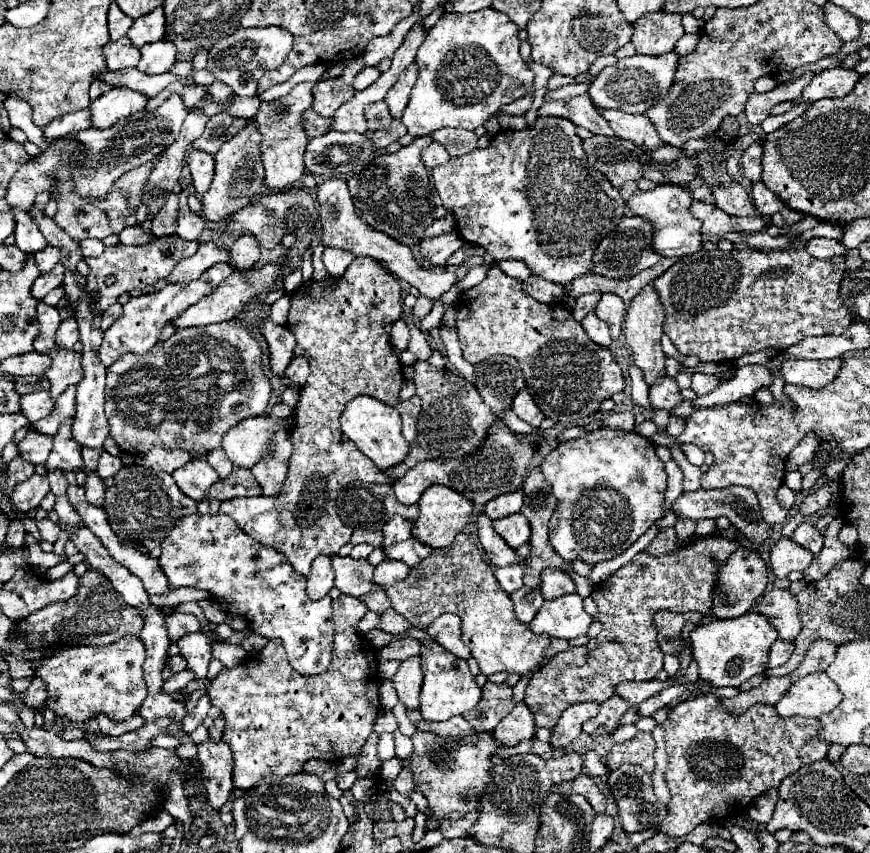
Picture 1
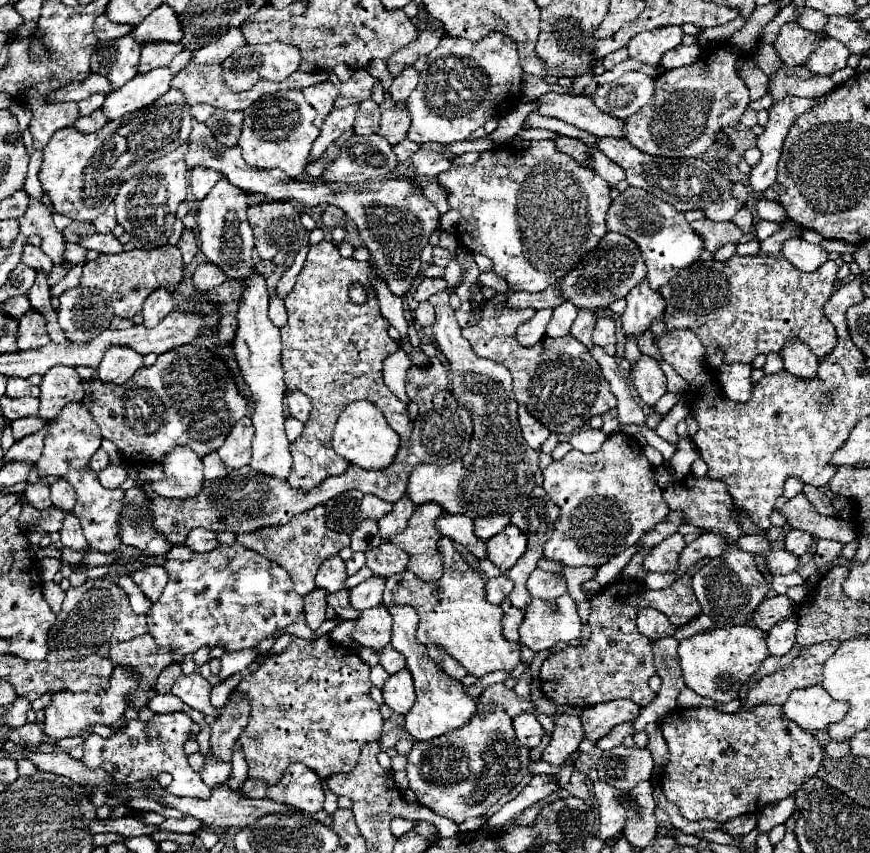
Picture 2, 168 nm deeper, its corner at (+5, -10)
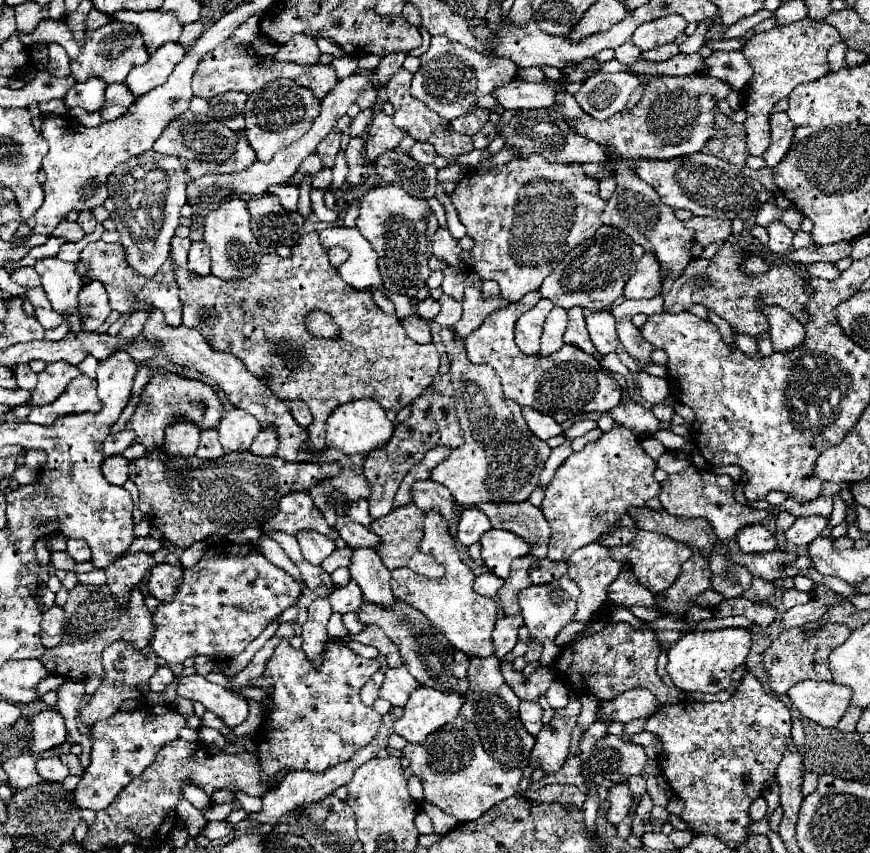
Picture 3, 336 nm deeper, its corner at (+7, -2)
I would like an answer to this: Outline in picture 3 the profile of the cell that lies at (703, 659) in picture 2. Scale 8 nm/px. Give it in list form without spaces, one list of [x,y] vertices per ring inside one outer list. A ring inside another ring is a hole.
[[[717,629],[703,633],[687,633],[675,641],[667,651],[667,675],[673,679],[675,687],[691,693],[719,693],[729,687],[729,675],[735,667],[745,663],[751,649],[751,633],[747,629]]]

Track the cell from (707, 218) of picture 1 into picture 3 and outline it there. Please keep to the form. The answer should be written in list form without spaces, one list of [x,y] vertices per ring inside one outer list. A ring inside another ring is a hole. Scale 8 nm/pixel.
[[[691,217],[685,221],[699,241],[701,247],[707,247],[715,241],[727,241],[731,237],[731,221],[729,219],[713,219],[713,217]]]

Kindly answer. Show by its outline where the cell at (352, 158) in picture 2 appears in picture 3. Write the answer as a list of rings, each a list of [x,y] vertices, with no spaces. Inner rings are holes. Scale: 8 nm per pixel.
[[[387,151],[379,157],[375,173],[385,183],[395,183],[417,199],[431,199],[435,197],[437,187],[437,167],[435,165],[421,165],[415,163],[409,155],[399,151]]]

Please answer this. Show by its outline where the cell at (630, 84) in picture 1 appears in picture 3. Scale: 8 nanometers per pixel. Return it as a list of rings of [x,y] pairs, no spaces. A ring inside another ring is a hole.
[[[595,73],[581,85],[575,99],[587,115],[605,121],[623,111],[637,85],[639,79],[629,73]]]

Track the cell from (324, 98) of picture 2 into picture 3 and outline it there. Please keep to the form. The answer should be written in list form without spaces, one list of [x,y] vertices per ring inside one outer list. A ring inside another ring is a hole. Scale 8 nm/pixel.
[[[313,65],[309,71],[305,71],[305,75],[299,75],[295,83],[313,89],[313,95],[317,99],[323,99],[335,87],[337,75],[333,71],[333,65]]]

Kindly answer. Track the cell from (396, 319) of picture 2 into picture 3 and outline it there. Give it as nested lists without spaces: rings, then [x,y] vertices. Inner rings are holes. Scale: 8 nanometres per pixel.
[[[327,227],[319,233],[321,245],[327,250],[335,246],[345,247],[349,251],[347,265],[339,269],[339,275],[353,287],[375,287],[383,291],[383,283],[377,269],[377,253],[369,249],[369,243],[359,235],[357,227]]]

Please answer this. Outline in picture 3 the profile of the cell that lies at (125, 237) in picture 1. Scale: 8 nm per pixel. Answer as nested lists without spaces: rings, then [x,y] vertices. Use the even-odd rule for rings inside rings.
[[[63,219],[63,221],[55,227],[53,237],[63,237],[65,241],[79,241],[79,239],[83,237],[83,231],[81,231],[81,227],[79,227],[77,223],[71,223],[71,221]]]

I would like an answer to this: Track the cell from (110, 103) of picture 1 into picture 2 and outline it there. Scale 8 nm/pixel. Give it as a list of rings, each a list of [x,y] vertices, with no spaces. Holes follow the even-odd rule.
[[[167,67],[153,69],[145,75],[135,75],[127,85],[113,91],[105,97],[103,111],[109,121],[115,121],[127,113],[139,111],[151,103],[155,103],[161,95],[169,91],[173,75]]]

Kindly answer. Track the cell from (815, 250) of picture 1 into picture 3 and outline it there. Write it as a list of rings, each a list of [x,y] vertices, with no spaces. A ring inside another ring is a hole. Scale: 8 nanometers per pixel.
[[[773,221],[767,225],[767,233],[769,233],[769,243],[767,247],[773,253],[787,253],[791,249],[791,239],[793,239],[793,231],[781,223],[781,221]]]

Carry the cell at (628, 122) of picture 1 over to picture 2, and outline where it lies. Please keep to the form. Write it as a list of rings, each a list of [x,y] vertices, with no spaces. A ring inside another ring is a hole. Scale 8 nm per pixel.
[[[545,93],[539,99],[541,115],[561,119],[569,125],[575,125],[591,135],[609,135],[609,137],[623,137],[623,121],[615,117],[603,115],[585,95],[559,95],[559,93]]]

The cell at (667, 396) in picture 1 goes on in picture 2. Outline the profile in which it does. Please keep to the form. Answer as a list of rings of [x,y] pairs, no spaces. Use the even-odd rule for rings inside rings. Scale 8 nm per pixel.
[[[641,355],[641,359],[633,365],[631,381],[639,393],[639,399],[649,407],[653,407],[667,393],[665,373],[661,371],[659,363],[647,355]]]

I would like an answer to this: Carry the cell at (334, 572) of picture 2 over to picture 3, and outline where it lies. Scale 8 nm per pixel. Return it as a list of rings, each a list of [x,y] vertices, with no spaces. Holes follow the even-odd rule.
[[[299,531],[295,535],[295,539],[299,541],[301,553],[303,557],[311,563],[311,565],[321,565],[321,561],[333,553],[335,543],[327,537],[323,537],[317,531]]]

